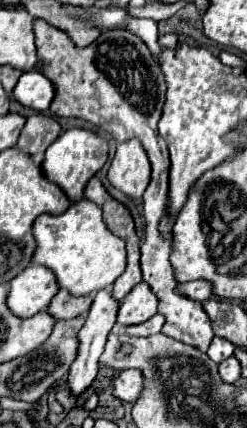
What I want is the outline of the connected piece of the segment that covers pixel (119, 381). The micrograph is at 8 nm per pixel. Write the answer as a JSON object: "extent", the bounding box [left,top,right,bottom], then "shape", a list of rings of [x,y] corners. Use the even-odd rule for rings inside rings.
{"extent":[113,369,143,403],"shape":[[[125,369],[121,371],[121,375],[113,381],[113,393],[115,397],[119,397],[121,401],[129,401],[135,403],[141,397],[141,389],[143,389],[143,373],[139,373],[139,369]]]}

